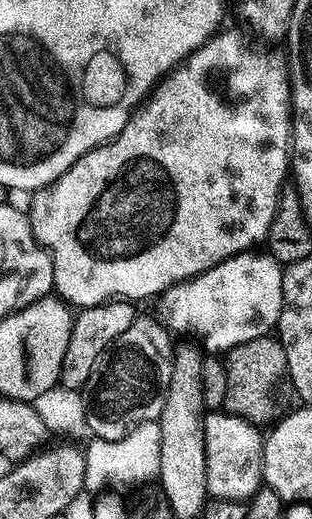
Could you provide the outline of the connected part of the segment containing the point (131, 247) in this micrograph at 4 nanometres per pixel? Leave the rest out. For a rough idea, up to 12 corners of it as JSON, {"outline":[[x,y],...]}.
{"outline":[[220,29],[34,191],[72,307],[266,243],[289,58]]}

